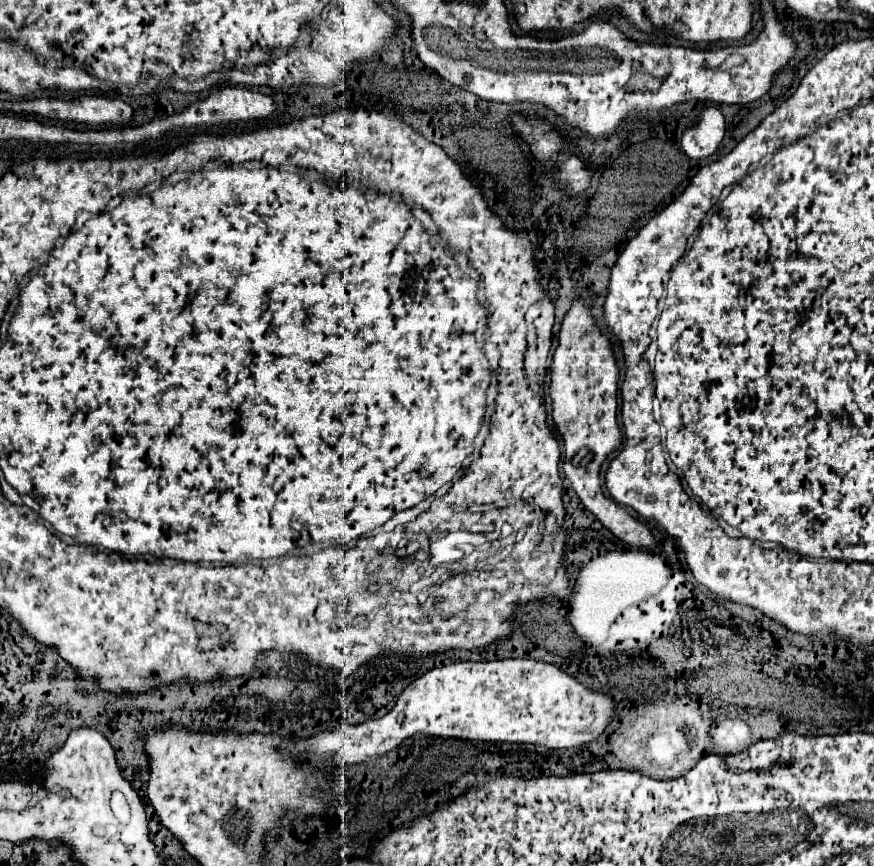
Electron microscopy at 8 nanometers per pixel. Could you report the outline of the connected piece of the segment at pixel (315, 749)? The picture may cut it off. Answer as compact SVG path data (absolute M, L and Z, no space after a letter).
M502 659L502 661L458 661L434 667L416 681L412 681L398 697L394 709L386 718L369 719L358 727L336 727L334 731L320 733L308 741L296 743L298 749L310 753L334 753L338 763L362 763L368 757L382 755L414 733L436 737L458 737L478 741L510 741L510 743L536 743L550 749L568 749L594 741L614 717L614 703L610 697L586 689L562 669L536 659Z

